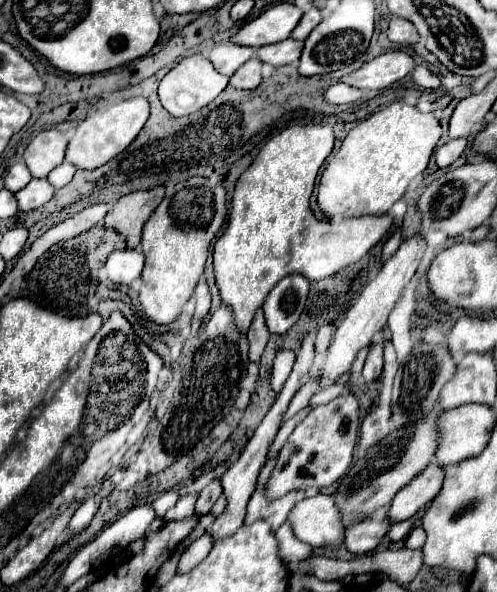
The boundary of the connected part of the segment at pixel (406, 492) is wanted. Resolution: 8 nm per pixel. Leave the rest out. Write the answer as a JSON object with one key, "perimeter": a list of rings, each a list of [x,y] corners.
{"perimeter":[[[431,462],[417,478],[413,478],[403,490],[399,490],[399,494],[393,498],[387,512],[387,516],[391,518],[391,524],[411,518],[425,504],[429,504],[441,492],[443,478],[445,478],[443,468]]]}

